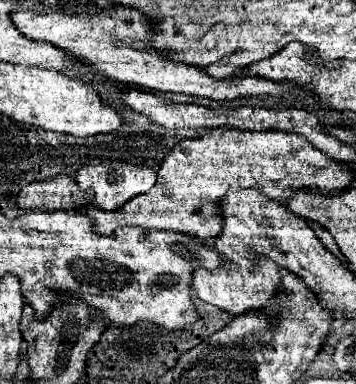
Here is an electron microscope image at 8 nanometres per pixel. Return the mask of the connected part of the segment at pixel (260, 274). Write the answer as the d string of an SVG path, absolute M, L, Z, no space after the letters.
M263 260L263 264L255 268L255 272L243 272L241 268L235 268L235 264L227 264L219 270L195 270L193 288L201 300L233 316L241 316L247 312L259 312L269 308L271 298L281 292L281 274L275 264L271 264L271 260Z

